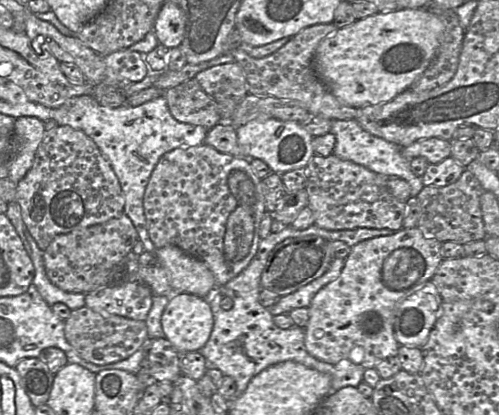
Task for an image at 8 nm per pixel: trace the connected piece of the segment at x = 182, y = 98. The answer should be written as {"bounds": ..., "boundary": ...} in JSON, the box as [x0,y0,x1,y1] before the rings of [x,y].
{"bounds":[164,78,220,131],"boundary":[[[193,78],[164,91],[171,115],[181,123],[199,125],[208,131],[220,123],[220,108]]]}

